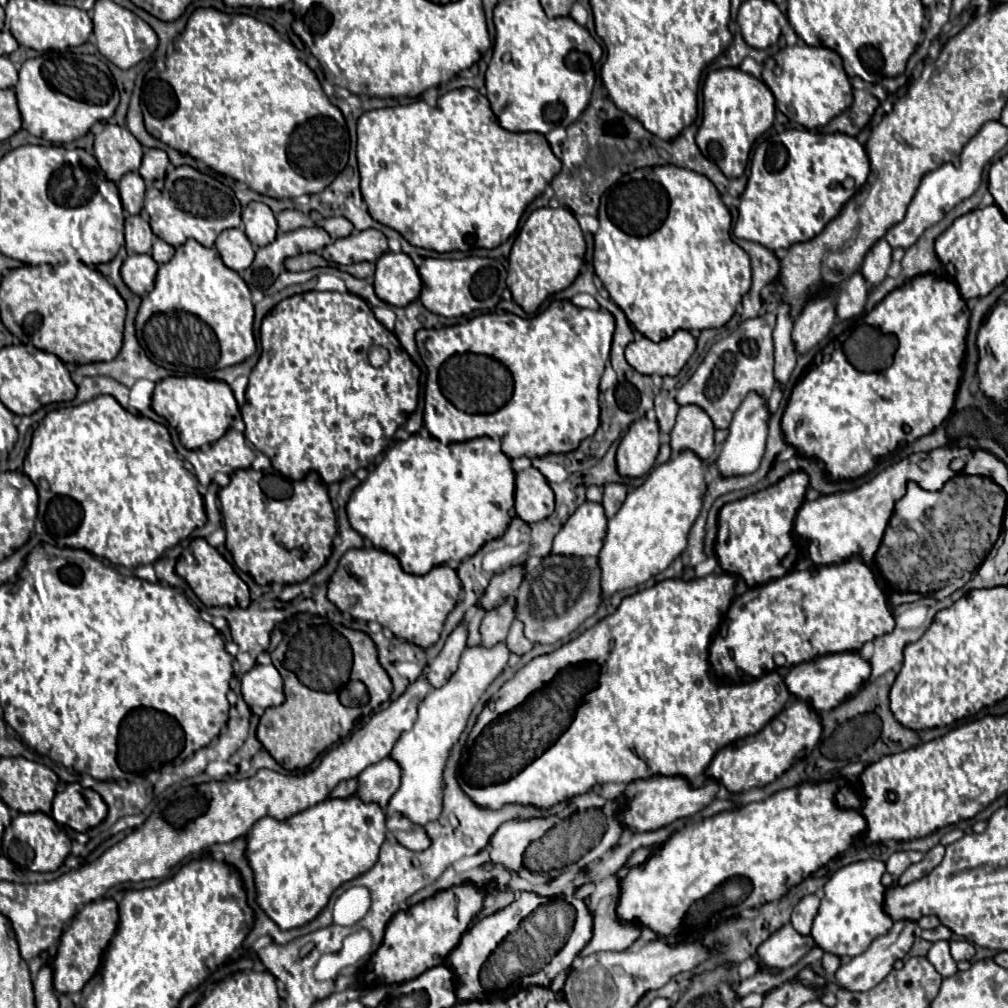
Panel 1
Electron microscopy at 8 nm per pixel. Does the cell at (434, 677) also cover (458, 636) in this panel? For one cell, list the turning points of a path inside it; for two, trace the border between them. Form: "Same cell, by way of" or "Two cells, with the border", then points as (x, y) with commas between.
Same cell, by way of (438, 678)

